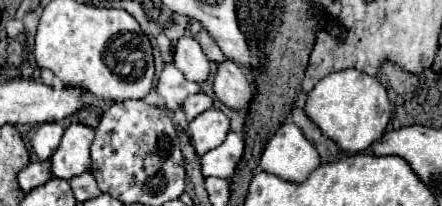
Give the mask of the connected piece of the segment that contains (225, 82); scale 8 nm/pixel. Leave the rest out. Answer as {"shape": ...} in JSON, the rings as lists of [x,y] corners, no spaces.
{"shape":[[[225,60],[223,64],[219,64],[217,74],[215,74],[213,92],[217,100],[225,104],[227,108],[239,114],[247,114],[249,102],[251,102],[251,90],[245,80],[243,68],[239,68],[235,62]]]}

